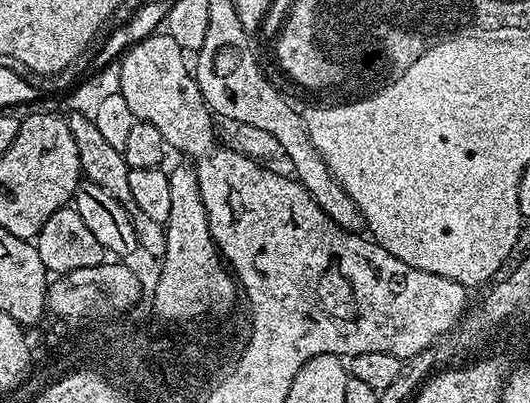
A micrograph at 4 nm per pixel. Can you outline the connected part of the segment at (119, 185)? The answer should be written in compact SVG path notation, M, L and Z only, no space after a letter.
M70 113L67 121L71 130L71 136L75 138L75 144L79 148L79 164L81 165L84 181L91 184L99 184L99 188L111 192L111 196L115 196L115 200L119 200L119 204L125 207L129 214L129 221L133 223L135 228L138 247L142 251L145 249L149 254L157 254L156 256L164 255L164 225L151 220L151 216L146 216L143 212L139 212L139 204L135 204L135 200L131 200L131 188L127 188L127 176L130 169L128 164L125 163L124 153L107 144L106 139L99 132L99 128L96 127L94 119L90 115Z

